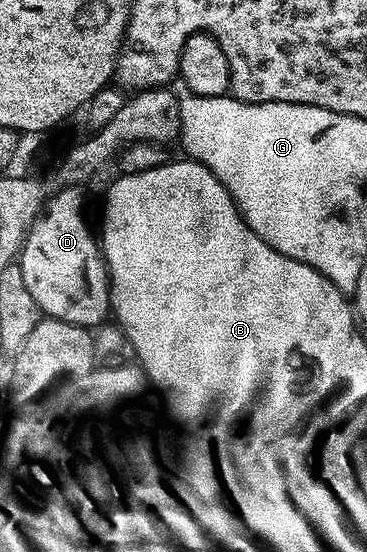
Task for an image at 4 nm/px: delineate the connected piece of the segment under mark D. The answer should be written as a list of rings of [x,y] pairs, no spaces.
[[[66,186],[53,195],[43,213],[34,222],[25,238],[19,261],[23,268],[23,281],[35,296],[42,315],[58,318],[76,326],[96,328],[106,321],[111,314],[109,301],[109,268],[105,264],[105,255],[101,253],[98,235],[89,227],[89,206],[85,203],[84,189],[81,186]]]

